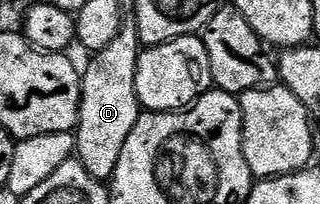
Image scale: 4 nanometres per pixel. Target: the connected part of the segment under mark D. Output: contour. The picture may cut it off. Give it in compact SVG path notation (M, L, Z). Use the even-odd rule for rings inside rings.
M133 19L122 20L121 30L103 51L92 54L88 59L89 66L83 69L81 79L81 114L75 130L75 157L95 175L95 179L108 182L112 178L115 167L119 163L119 155L123 155L123 143L127 143L127 135L135 127L135 123L143 116L143 110L135 91L135 71L137 70L137 54L142 48L141 39L137 36L137 22Z

